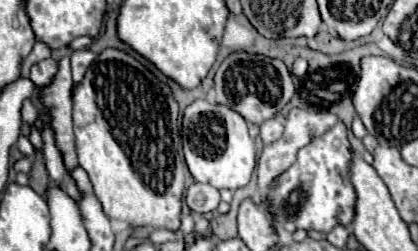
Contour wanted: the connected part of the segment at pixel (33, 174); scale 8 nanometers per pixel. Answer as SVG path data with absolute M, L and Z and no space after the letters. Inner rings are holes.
M35 150L35 152L37 152L37 154L35 154L35 160L33 160L33 168L31 168L31 172L29 172L29 186L31 186L37 194L45 196L47 182L49 182L49 174L47 174L47 170L45 170L43 154L41 154L39 150Z

